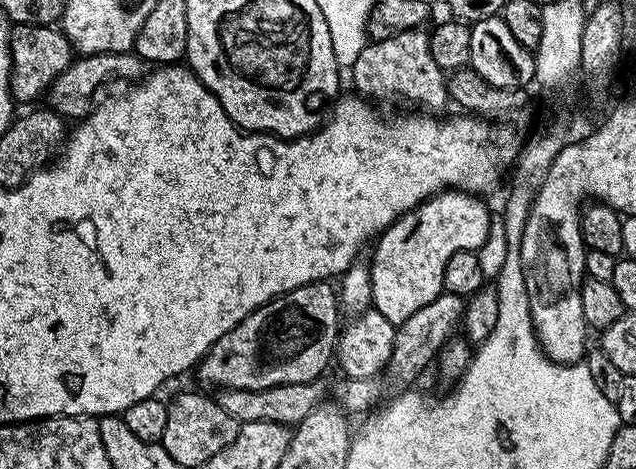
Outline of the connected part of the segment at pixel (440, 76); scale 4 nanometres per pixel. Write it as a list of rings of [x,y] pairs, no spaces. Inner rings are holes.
[[[427,29],[407,30],[398,36],[387,38],[381,42],[369,41],[364,51],[358,56],[350,68],[352,82],[356,85],[355,93],[365,99],[377,98],[380,102],[413,102],[413,107],[423,108],[428,112],[440,112],[444,105],[449,105],[446,74],[434,64],[434,56],[430,52],[430,34]]]

